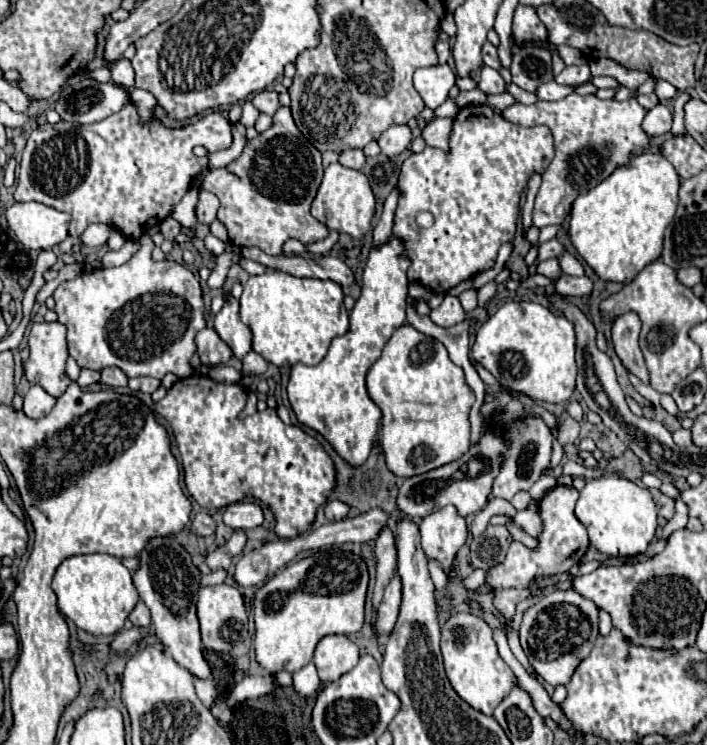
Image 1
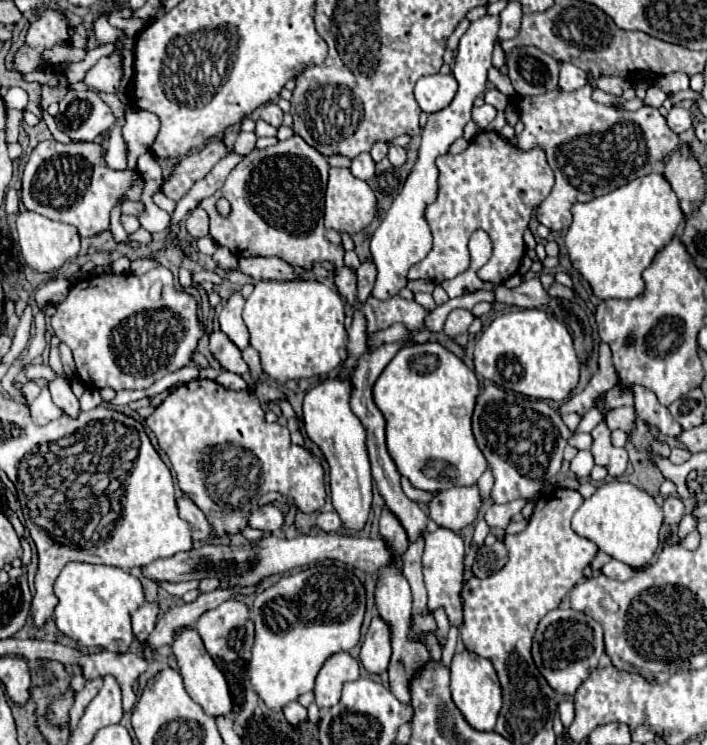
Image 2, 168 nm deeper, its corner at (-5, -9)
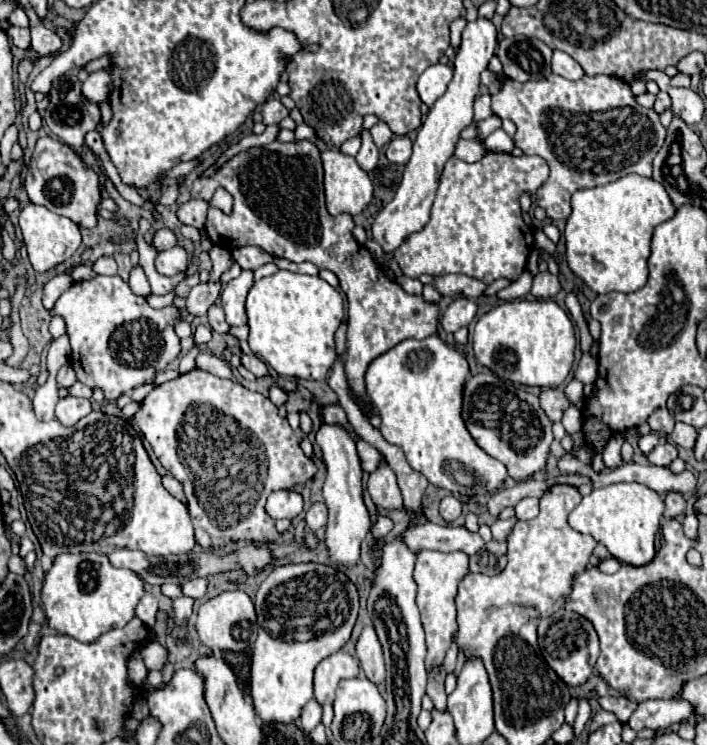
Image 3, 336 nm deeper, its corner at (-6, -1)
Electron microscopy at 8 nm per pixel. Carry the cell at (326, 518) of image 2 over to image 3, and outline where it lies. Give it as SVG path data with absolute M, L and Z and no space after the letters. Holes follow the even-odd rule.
M314 503L308 511L306 511L306 525L316 531L320 527L326 525L326 517L328 517L328 509L324 503Z

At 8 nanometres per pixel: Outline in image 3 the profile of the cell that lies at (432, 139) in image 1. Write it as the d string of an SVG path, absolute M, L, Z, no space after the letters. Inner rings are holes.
M460 139L456 143L456 149L454 149L454 157L462 159L462 161L468 161L468 163L480 161L480 157L484 157L484 153L486 153L486 147L482 143L464 141L464 139Z

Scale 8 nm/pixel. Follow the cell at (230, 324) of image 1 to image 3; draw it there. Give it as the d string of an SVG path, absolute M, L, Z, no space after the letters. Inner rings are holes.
M242 271L240 277L232 279L226 283L220 295L220 303L226 311L226 321L228 325L246 325L246 311L244 311L244 301L254 283L254 273L252 271Z

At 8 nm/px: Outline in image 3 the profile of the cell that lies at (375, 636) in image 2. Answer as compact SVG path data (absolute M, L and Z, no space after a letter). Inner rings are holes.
M372 625L364 627L360 639L358 639L358 645L356 645L356 653L358 653L358 659L360 659L360 667L364 669L366 677L380 685L386 677L386 669L384 669L384 655L382 655L382 645L376 637L376 631Z

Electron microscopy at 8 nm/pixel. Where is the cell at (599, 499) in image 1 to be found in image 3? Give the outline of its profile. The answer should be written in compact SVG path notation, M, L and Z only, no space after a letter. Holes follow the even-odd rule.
M612 483L600 489L592 489L590 495L582 497L580 505L570 513L568 523L580 533L592 535L598 543L606 545L608 553L626 565L646 565L652 561L656 547L656 533L664 511L664 499L640 483Z

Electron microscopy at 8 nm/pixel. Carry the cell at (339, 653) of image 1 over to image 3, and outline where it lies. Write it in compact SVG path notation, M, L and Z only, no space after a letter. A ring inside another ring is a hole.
M338 651L324 661L318 663L314 671L314 699L318 703L334 703L334 691L342 679L350 679L358 675L358 661L344 653Z

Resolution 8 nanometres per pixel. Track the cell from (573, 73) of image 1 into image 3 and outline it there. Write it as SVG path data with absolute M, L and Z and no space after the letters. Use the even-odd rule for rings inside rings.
M554 51L552 55L552 73L566 77L566 79L580 79L584 77L584 69L564 51Z

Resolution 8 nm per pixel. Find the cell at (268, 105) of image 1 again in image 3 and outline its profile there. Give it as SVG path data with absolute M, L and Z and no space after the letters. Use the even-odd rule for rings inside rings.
M272 97L264 103L262 115L264 115L264 125L272 125L272 123L280 123L284 117L288 117L288 109L278 99Z

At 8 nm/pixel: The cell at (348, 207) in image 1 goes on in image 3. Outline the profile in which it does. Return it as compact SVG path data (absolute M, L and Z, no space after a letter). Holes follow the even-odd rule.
M338 149L322 151L324 191L330 215L350 213L358 215L372 201L372 181L354 157Z

